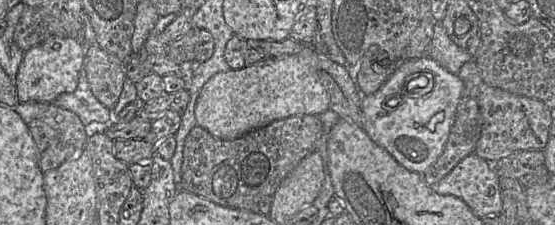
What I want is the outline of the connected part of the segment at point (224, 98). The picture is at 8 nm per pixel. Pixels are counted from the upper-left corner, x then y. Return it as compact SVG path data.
M313 48L297 55L268 57L241 69L213 75L203 86L195 106L196 125L211 135L230 140L270 123L296 115L319 115L329 109L329 96L313 67Z

